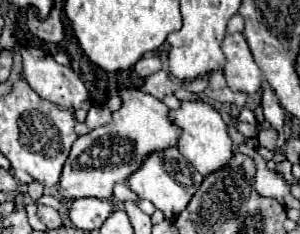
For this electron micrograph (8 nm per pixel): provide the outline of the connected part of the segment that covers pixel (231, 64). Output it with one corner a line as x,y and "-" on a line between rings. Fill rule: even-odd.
241,32
227,34
221,48
227,58
227,62
223,66
227,86
233,92
245,92
245,94
257,92
263,78
261,78
261,70
257,68
253,56
251,56
245,36

